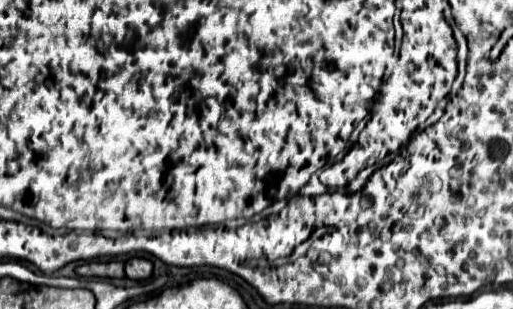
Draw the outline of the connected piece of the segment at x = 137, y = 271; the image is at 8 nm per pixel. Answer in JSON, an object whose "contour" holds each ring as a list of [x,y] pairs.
{"contour":[[[131,258],[125,262],[125,274],[127,278],[131,280],[145,280],[151,276],[151,270],[153,270],[153,264],[145,258]]]}

